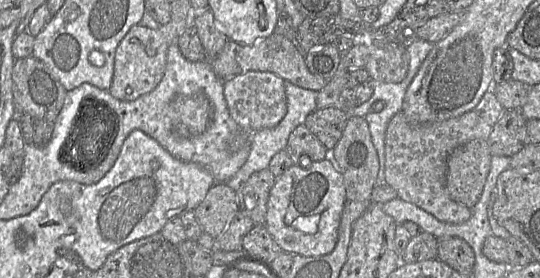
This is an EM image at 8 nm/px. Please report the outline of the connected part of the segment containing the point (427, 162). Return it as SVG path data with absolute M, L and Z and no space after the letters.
M475 111L431 124L410 122L403 112L390 120L385 135L384 180L397 192L397 198L410 202L438 220L459 224L471 217L471 209L454 201L446 185L447 160L459 145L473 139L487 140L492 126Z

